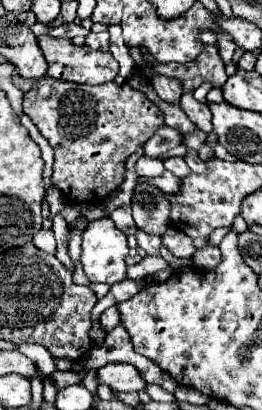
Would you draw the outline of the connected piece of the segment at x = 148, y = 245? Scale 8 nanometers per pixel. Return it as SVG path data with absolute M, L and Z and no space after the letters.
M137 229L137 243L139 243L139 247L147 253L147 255L151 255L151 257L157 257L159 255L159 249L161 249L161 237L155 237L155 235L147 235L147 233L143 233L143 231L139 231Z

